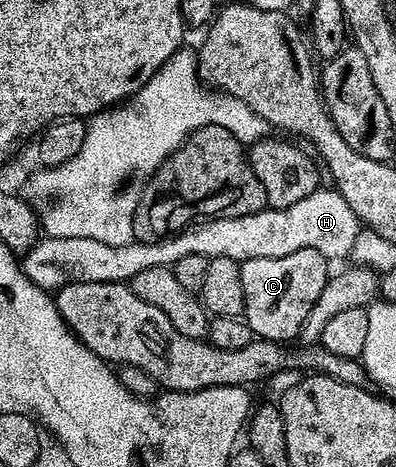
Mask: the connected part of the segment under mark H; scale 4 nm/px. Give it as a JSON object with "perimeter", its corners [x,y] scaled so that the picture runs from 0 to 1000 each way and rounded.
{"perimeter":[[[811,400],[773,418],[773,426],[742,435],[742,443],[669,443],[641,460],[497,478],[462,499],[389,520],[343,516],[308,529],[278,529],[273,520],[247,520],[247,512],[146,512],[111,503],[83,533],[58,544],[56,565],[63,589],[96,615],[139,623],[177,606],[323,606],[338,589],[348,589],[348,580],[412,567],[432,572],[470,546],[510,546],[528,555],[568,550],[611,561],[742,546],[742,537],[790,533],[818,550],[846,555],[889,542],[912,497],[912,473],[856,409],[846,400]]]}

